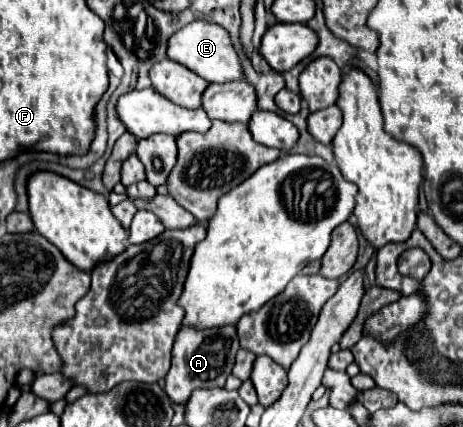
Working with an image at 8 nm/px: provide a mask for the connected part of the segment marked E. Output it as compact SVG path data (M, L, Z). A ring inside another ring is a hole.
M191 22L185 28L181 28L179 32L175 32L169 40L169 50L167 50L169 58L175 62L181 62L183 66L191 68L193 72L197 72L199 76L203 76L207 82L231 82L231 80L239 80L243 78L243 66L241 66L241 58L231 42L229 32L225 32L225 28L221 28L219 24L213 22Z

